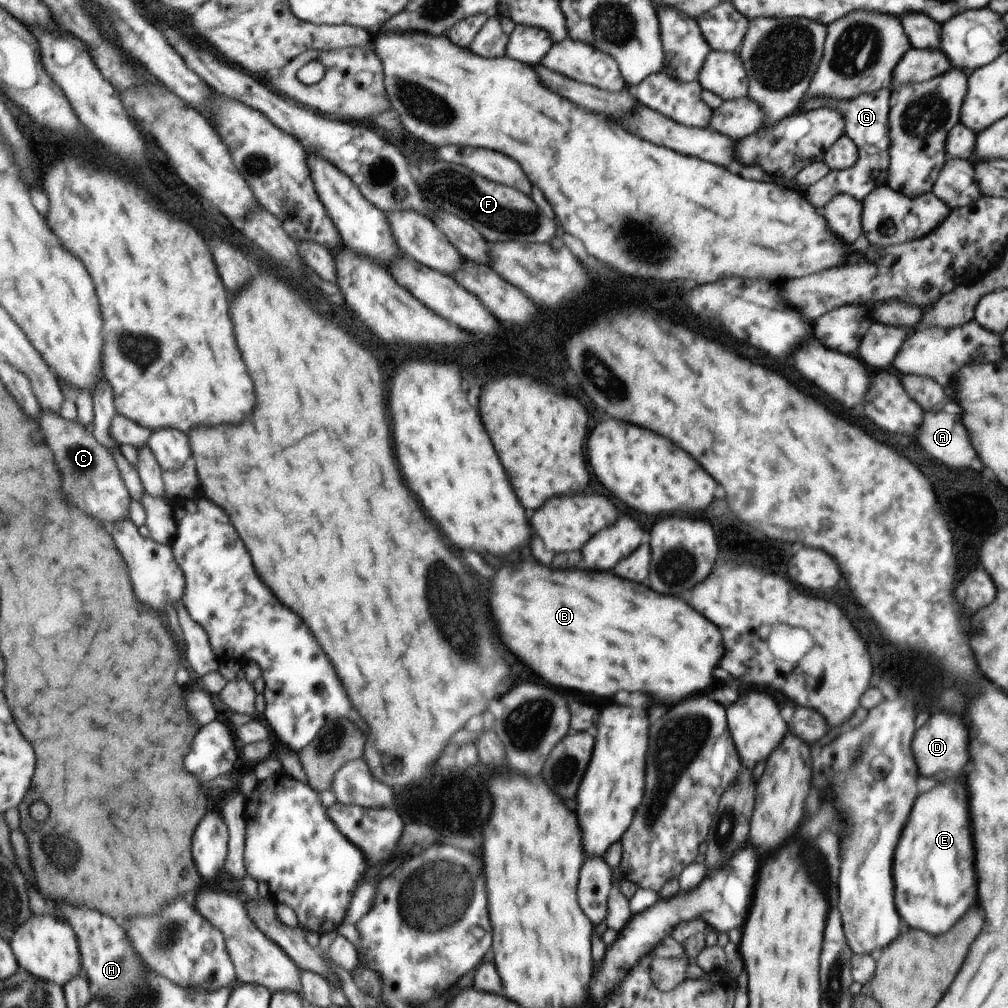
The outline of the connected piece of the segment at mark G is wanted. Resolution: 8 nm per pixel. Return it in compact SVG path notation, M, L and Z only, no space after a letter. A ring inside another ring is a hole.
M881 90L872 93L863 93L855 96L851 100L831 100L831 98L811 98L811 100L802 99L802 108L804 111L815 110L818 108L831 108L837 110L843 116L842 134L851 137L851 140L857 145L858 160L851 168L845 170L830 170L819 179L819 182L811 184L802 190L809 192L807 194L810 203L815 208L825 207L834 196L839 194L849 194L851 198L861 201L865 199L875 187L885 185L885 170L887 170L888 156L887 146L889 146L888 129L888 110L889 110L889 92L890 90Z

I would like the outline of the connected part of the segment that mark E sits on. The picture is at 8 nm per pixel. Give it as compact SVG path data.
M957 780L937 784L915 800L911 824L895 846L893 862L894 900L899 900L898 915L909 928L931 934L947 932L975 904L977 882L967 814L965 788Z

